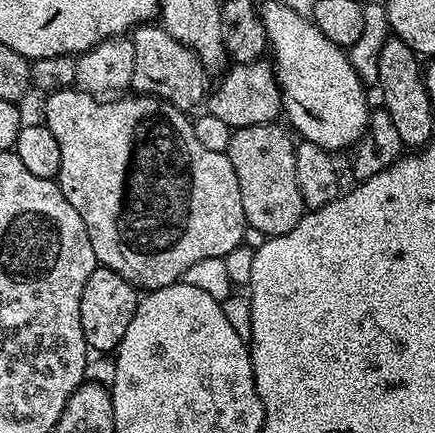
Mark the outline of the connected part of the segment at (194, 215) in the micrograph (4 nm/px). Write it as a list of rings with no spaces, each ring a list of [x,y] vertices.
[[[75,86],[50,93],[46,100],[47,105],[43,108],[42,119],[53,134],[53,138],[57,138],[57,146],[61,146],[61,170],[57,177],[59,189],[61,194],[65,194],[65,198],[69,198],[69,206],[73,206],[73,210],[81,214],[85,230],[89,234],[89,242],[93,246],[93,254],[102,267],[121,274],[121,278],[134,284],[136,289],[150,290],[176,283],[183,272],[195,262],[205,258],[225,258],[244,243],[243,232],[248,231],[248,226],[245,210],[241,210],[241,186],[237,186],[237,173],[233,171],[233,162],[229,162],[226,152],[209,150],[201,146],[201,142],[197,142],[192,117],[184,109],[158,100],[156,96],[123,94],[118,98],[100,98],[81,92]]]

